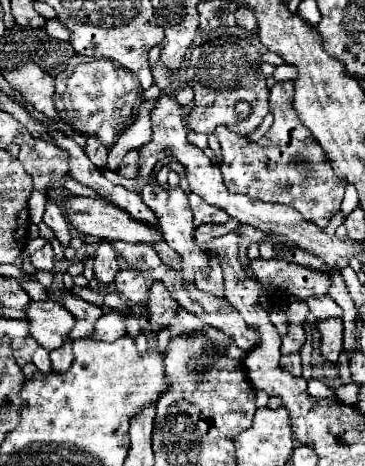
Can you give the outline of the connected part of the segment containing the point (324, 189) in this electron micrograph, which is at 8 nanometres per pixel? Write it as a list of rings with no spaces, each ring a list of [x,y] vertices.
[[[277,82],[271,88],[269,110],[275,116],[275,120],[273,120],[273,126],[269,128],[269,132],[259,142],[247,142],[245,138],[240,138],[229,128],[219,126],[215,130],[215,136],[217,136],[217,140],[223,148],[223,164],[219,168],[221,168],[225,186],[229,188],[229,192],[247,194],[251,200],[273,202],[273,204],[289,204],[295,210],[299,210],[305,220],[317,224],[319,228],[325,228],[329,224],[329,220],[333,218],[333,214],[339,212],[339,208],[341,208],[345,184],[341,184],[341,180],[337,180],[337,176],[335,176],[335,172],[333,172],[333,168],[327,160],[325,150],[319,148],[313,134],[299,122],[297,112],[293,108],[293,82]]]

